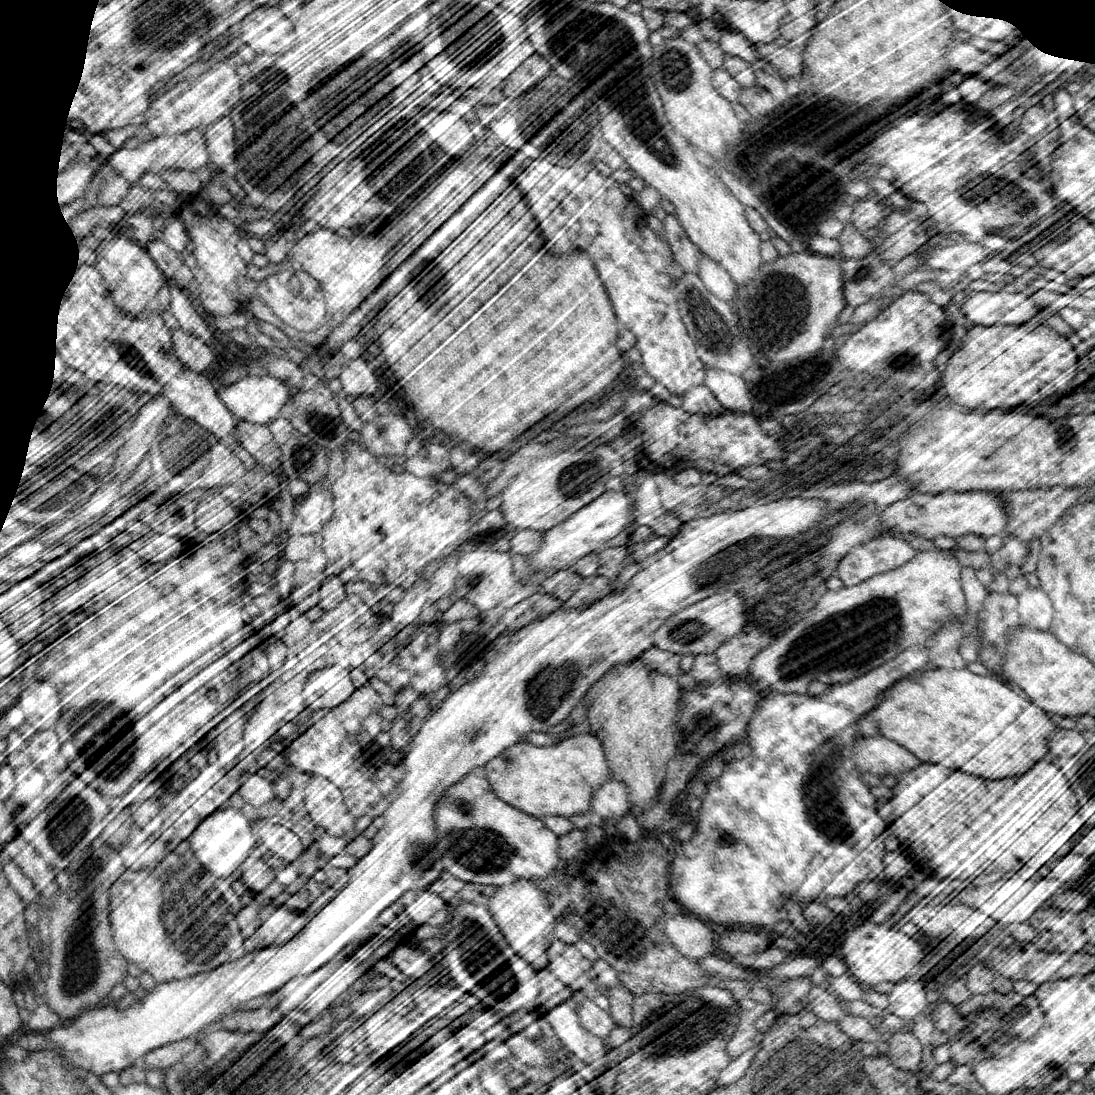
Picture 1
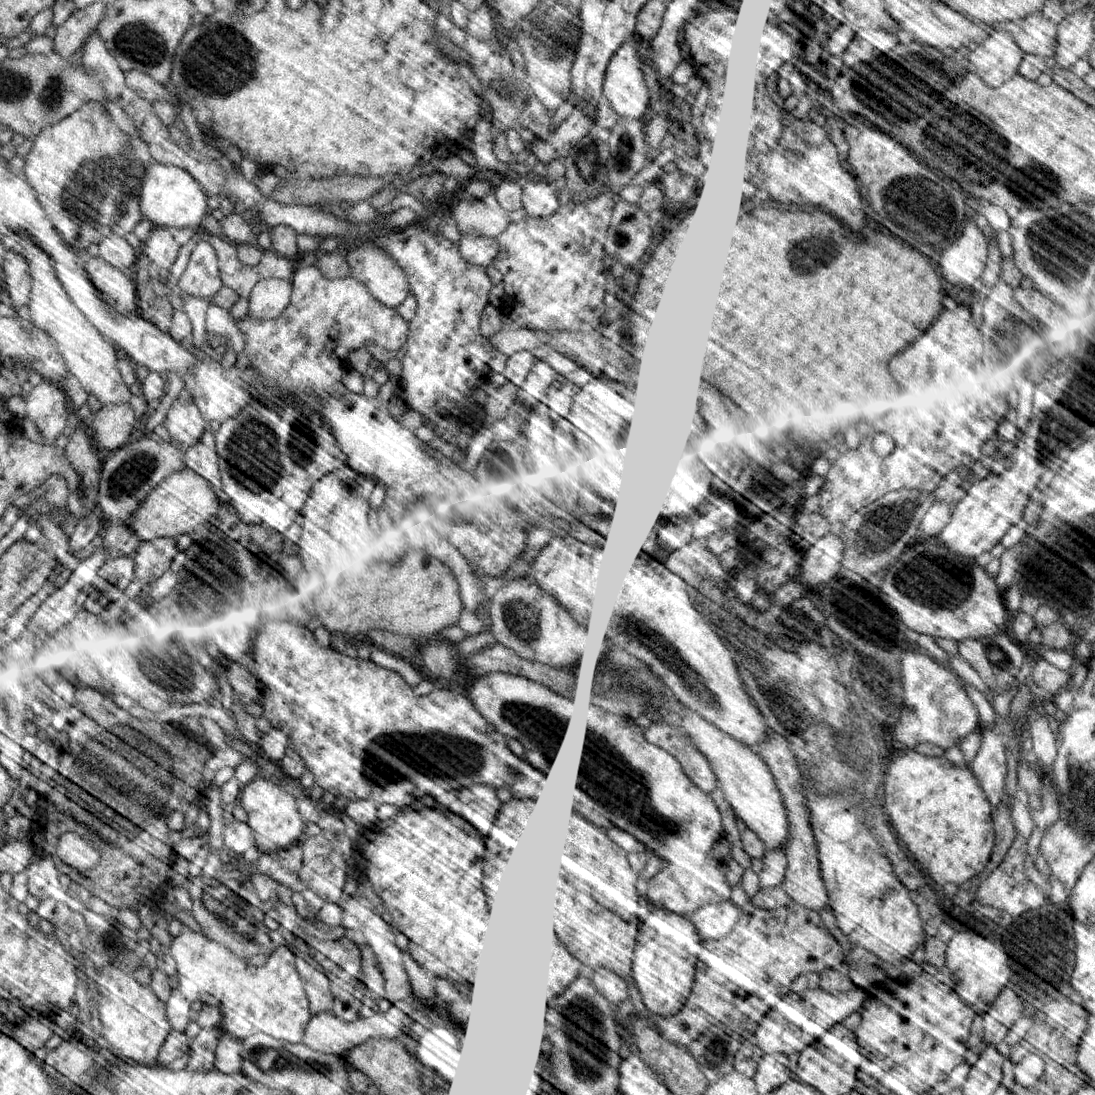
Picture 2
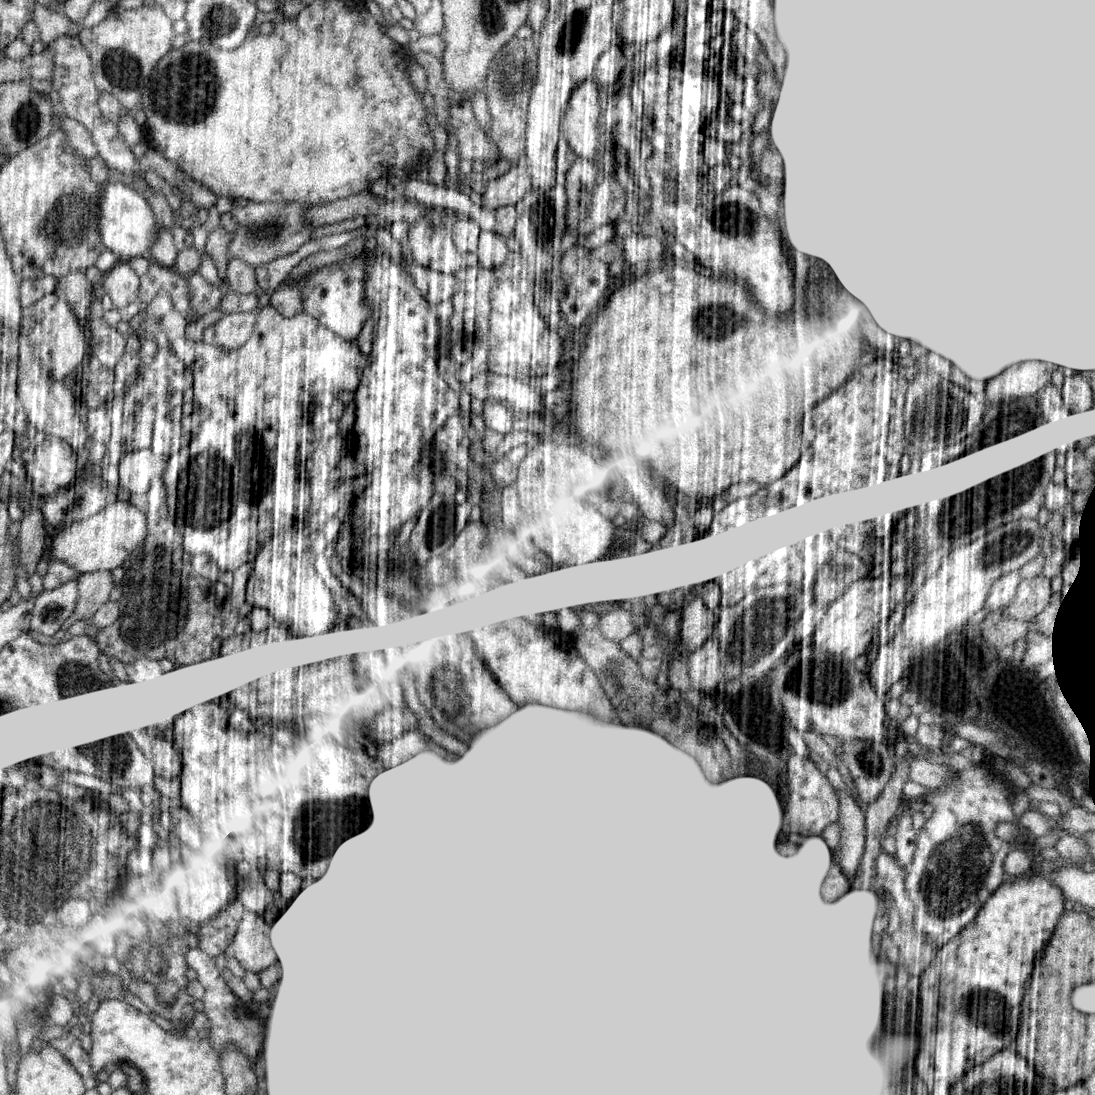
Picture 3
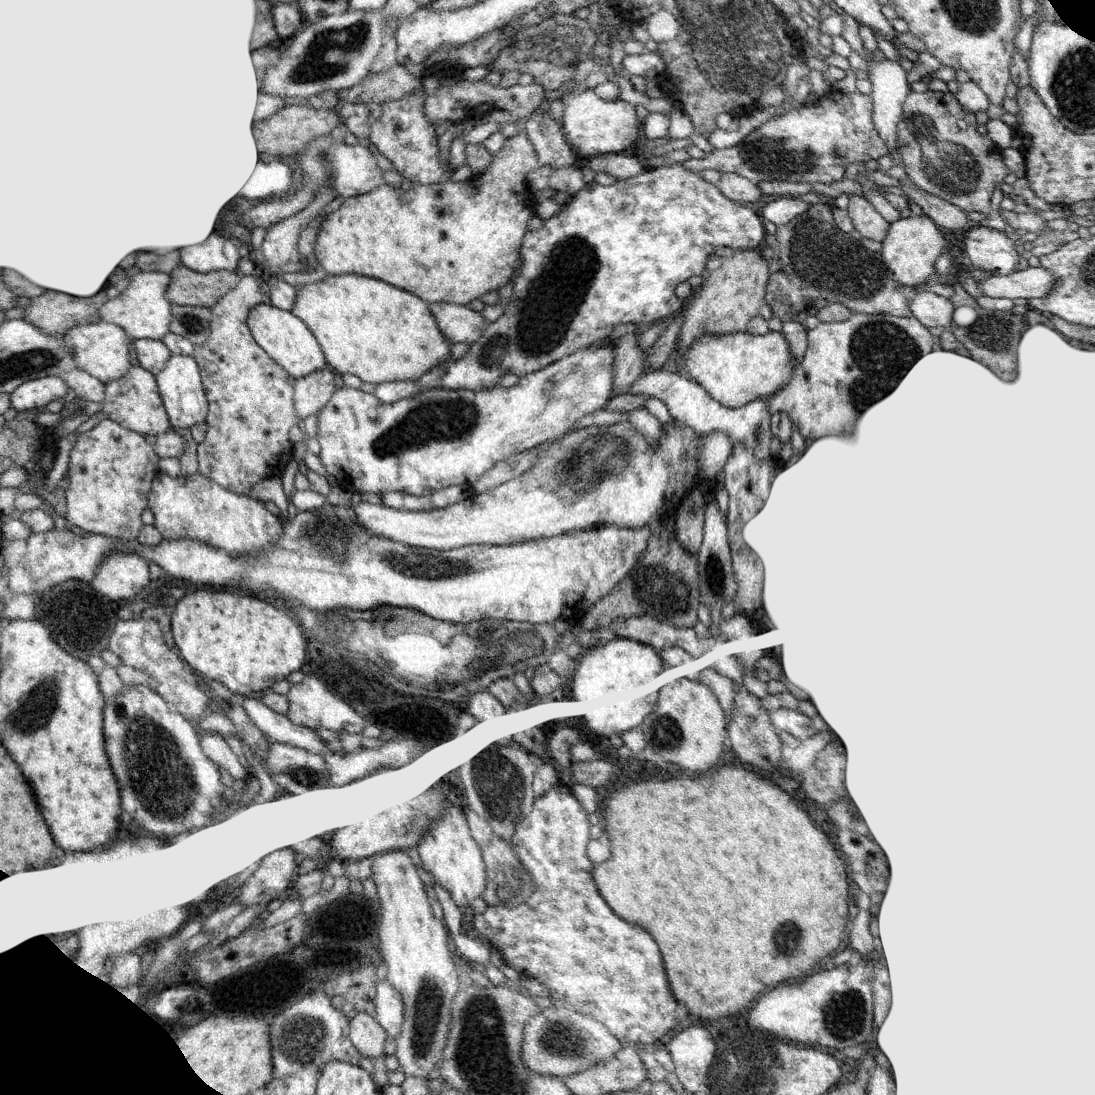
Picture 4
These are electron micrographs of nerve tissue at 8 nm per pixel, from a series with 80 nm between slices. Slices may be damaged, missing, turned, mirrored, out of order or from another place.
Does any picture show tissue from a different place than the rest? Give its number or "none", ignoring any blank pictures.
none

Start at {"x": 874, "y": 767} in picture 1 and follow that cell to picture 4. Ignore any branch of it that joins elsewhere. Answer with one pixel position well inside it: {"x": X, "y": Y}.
{"x": 456, "y": 324}

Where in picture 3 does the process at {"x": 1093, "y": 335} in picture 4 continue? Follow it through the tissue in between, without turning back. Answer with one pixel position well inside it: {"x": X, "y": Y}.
{"x": 79, "y": 292}

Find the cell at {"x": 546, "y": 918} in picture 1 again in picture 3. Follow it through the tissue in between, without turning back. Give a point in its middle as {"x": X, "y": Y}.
{"x": 105, "y": 542}

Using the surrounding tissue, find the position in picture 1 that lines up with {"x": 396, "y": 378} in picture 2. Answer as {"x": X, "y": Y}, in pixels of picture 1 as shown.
{"x": 413, "y": 706}

